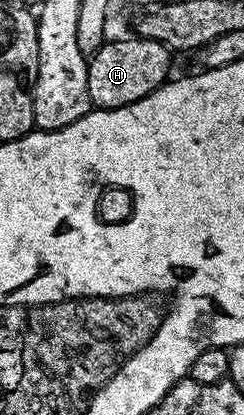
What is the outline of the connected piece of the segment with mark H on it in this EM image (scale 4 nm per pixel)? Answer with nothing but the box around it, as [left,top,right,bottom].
[87,35,172,109]

